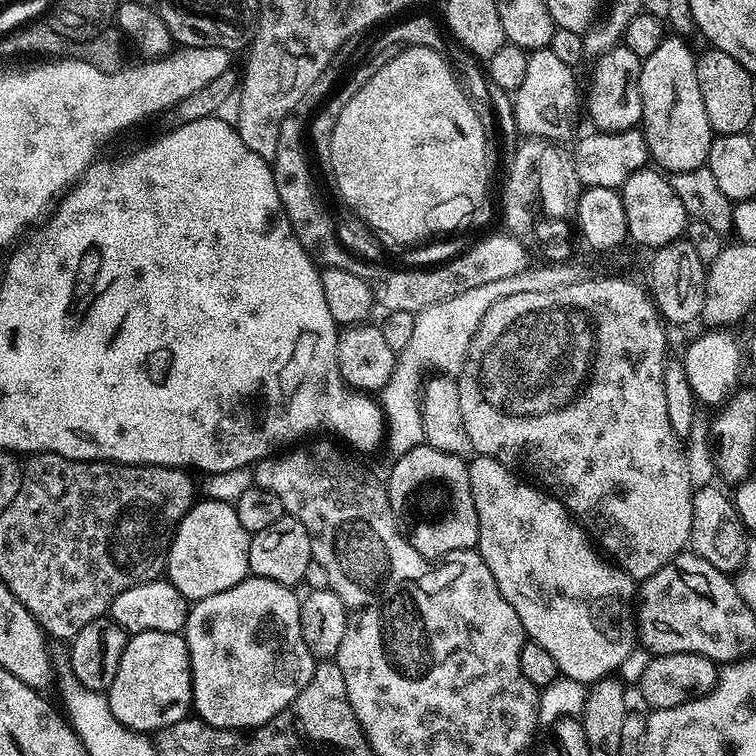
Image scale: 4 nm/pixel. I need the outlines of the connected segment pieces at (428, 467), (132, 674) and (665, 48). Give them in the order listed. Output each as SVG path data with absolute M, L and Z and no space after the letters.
M423 443L408 452L399 453L395 458L396 465L393 466L388 480L386 476L386 487L392 509L396 512L396 519L400 521L410 546L414 546L418 554L433 562L458 552L475 549L480 542L480 519L478 506L474 506L474 494L465 457L446 454Z
M158 630L129 635L106 695L114 718L135 732L156 734L187 717L192 708L192 668L183 635Z
M668 34L665 35L662 46L658 46L654 54L647 56L641 66L640 84L644 103L642 131L648 142L649 157L653 161L657 160L655 163L668 174L705 167L714 139L710 118L706 118L706 105L702 102L702 90L698 90L696 57L697 53L688 49L688 44L682 37Z

